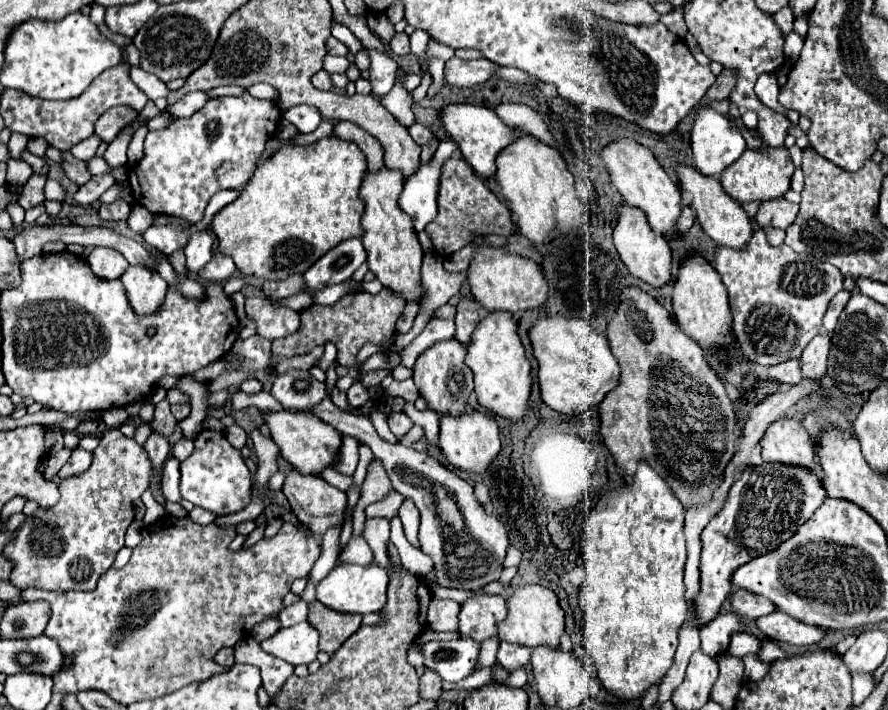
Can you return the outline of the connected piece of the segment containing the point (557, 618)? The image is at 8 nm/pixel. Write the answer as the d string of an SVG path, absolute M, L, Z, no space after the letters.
M540 584L516 586L510 598L506 600L506 608L508 608L506 620L498 622L500 640L526 644L530 648L536 648L540 644L556 648L560 644L560 636L564 634L564 610L558 606L558 598L552 590Z

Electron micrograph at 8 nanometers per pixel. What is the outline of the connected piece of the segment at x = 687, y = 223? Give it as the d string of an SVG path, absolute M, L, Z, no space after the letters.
M684 202L682 204L682 216L678 218L678 222L676 222L676 228L680 230L680 232L688 232L690 230L690 226L692 226L692 218L694 218L694 214L692 214L692 210L690 210L690 206L688 206L688 202Z

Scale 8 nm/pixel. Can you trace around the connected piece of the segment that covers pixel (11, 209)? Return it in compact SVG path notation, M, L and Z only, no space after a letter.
M10 202L6 206L5 210L10 214L13 223L21 227L25 216L24 209L17 202Z

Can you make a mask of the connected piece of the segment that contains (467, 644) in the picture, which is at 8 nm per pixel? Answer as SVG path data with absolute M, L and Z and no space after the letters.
M460 638L452 642L434 640L422 646L424 652L424 666L434 668L442 680L446 682L460 682L472 676L478 668L478 652L480 644L470 638Z

